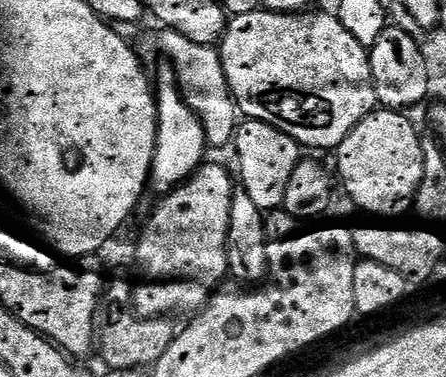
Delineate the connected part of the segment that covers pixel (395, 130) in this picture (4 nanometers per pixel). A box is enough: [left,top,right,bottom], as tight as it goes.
[334,108,422,219]

